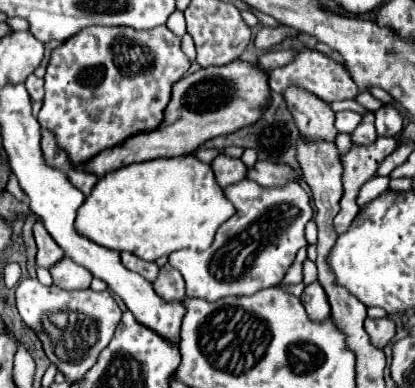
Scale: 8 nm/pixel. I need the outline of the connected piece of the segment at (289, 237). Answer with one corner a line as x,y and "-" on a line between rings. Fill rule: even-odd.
242,179
242,181
226,187
224,195
236,207
236,213
220,227
210,249
206,249
206,251
180,249
180,251
168,255
168,263
174,269
178,269
186,281
188,297
218,301
228,295
252,295
260,289
276,287
282,281
282,277
286,275
286,271
290,269
290,265
294,263
298,249
308,245
304,239
304,227
314,217
314,209
310,203
310,195
296,181
288,181
282,187
262,187
250,179

